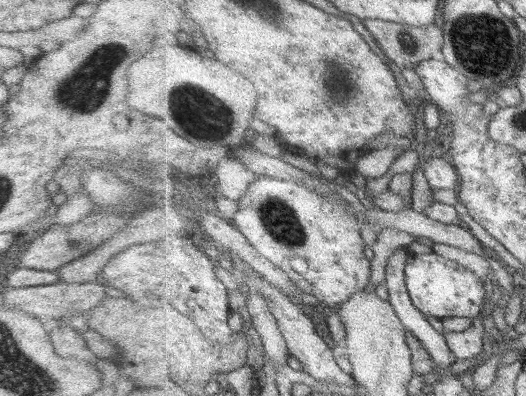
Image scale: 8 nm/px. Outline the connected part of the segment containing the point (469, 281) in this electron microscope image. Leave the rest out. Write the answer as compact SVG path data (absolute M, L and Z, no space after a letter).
M432 253L412 254L405 267L408 290L413 303L425 316L438 319L460 316L475 318L479 316L487 304L485 282L477 273L457 263L453 259Z

